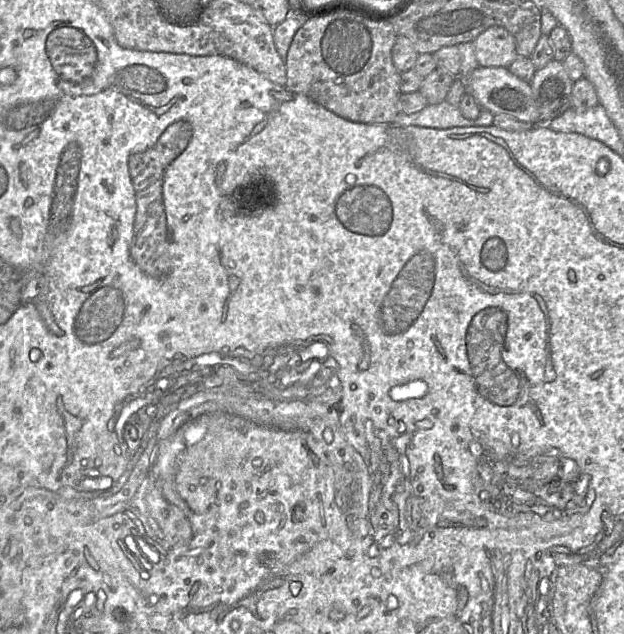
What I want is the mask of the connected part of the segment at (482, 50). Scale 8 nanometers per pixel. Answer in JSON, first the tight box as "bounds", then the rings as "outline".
{"bounds":[473,26,519,68],"outline":[[[494,26],[473,42],[479,66],[508,68],[519,56],[513,35],[504,27]]]}

